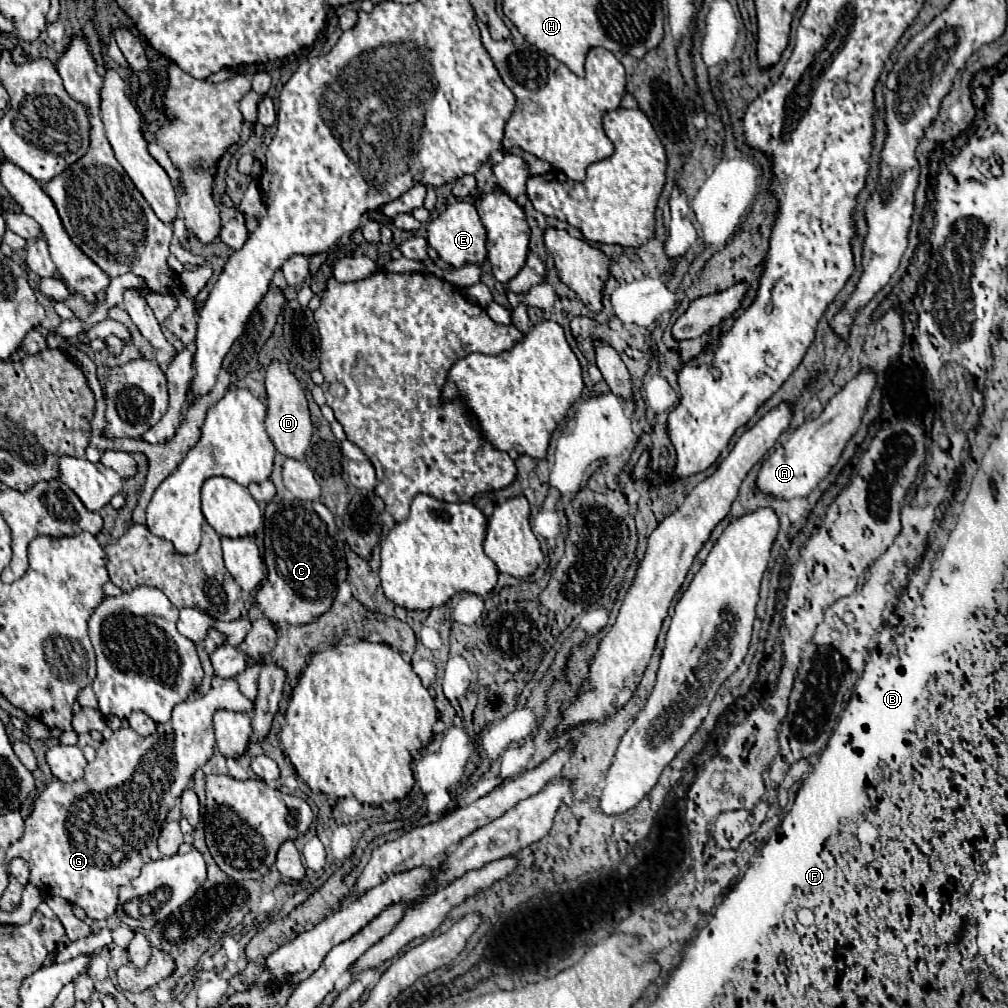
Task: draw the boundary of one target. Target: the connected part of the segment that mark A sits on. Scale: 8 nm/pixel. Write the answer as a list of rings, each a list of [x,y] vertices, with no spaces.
[[[863,368],[853,376],[823,408],[823,412],[803,422],[799,428],[791,432],[791,436],[775,448],[775,452],[763,462],[757,486],[773,496],[791,500],[791,498],[805,498],[811,494],[811,490],[831,472],[831,468],[837,464],[841,452],[845,450],[851,436],[859,430],[861,418],[867,410],[869,396],[875,388],[875,372],[873,368]]]

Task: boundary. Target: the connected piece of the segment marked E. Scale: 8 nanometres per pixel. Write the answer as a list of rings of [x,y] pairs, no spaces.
[[[455,202],[447,206],[447,210],[439,214],[437,220],[429,222],[427,240],[429,240],[429,246],[435,248],[437,254],[455,268],[461,268],[465,264],[481,266],[487,258],[487,248],[485,248],[487,232],[485,232],[485,226],[481,224],[477,208],[469,202]]]

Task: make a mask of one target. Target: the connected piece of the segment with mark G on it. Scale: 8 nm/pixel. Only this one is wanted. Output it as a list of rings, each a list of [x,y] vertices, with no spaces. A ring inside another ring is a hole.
[[[214,676],[211,690],[205,696],[191,696],[177,704],[173,718],[157,726],[157,732],[143,738],[129,726],[113,732],[111,740],[105,740],[97,750],[97,758],[87,764],[85,776],[77,782],[61,782],[57,778],[35,800],[31,816],[25,820],[25,832],[6,852],[7,864],[11,858],[23,858],[31,868],[31,884],[43,896],[61,896],[67,902],[85,910],[93,920],[105,920],[117,910],[117,888],[139,876],[143,864],[161,858],[157,850],[157,838],[167,812],[175,806],[175,800],[183,794],[195,770],[201,768],[215,748],[213,738],[213,714],[215,710],[245,712],[253,710],[253,700],[241,694],[235,678],[223,679]]]

